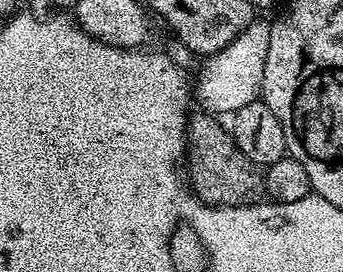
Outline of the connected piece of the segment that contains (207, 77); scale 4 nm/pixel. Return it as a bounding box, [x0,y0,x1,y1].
[195,17,271,117]

